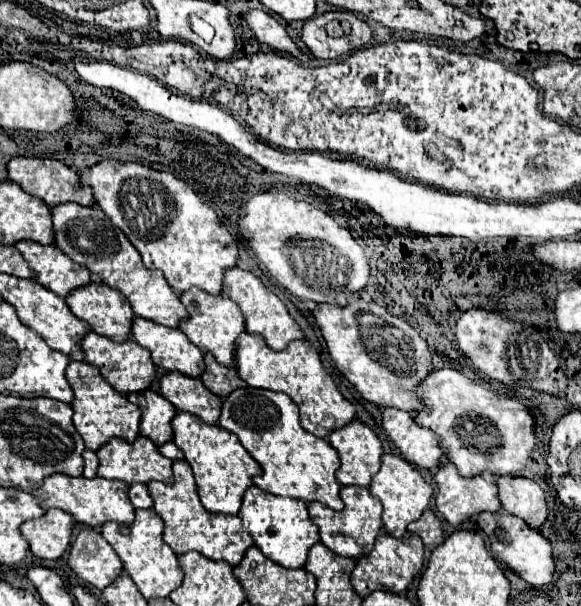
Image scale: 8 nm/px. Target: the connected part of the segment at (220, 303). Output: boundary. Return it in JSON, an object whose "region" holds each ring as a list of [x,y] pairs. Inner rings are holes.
{"region":[[[197,287],[189,289],[187,293],[181,293],[181,303],[187,307],[191,319],[181,321],[179,329],[203,351],[203,353],[211,353],[219,363],[223,363],[225,367],[233,365],[235,359],[235,347],[237,347],[237,337],[245,331],[245,321],[243,321],[243,313],[241,309],[227,297],[217,297],[217,295],[209,295]]]}

